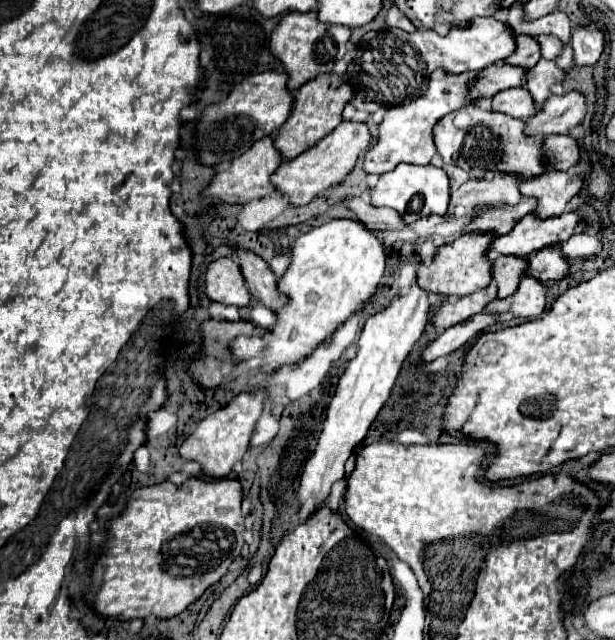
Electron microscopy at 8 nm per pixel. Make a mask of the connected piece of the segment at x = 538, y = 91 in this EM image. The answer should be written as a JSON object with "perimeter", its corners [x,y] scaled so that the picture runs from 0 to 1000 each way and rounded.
{"perimeter":[[[876,92],[876,98],[867,108],[860,108],[854,136],[860,136],[860,145],[873,161],[883,161],[889,152],[899,148],[896,136],[902,130],[915,130],[915,123],[919,123],[919,111],[906,105],[902,95]]]}

